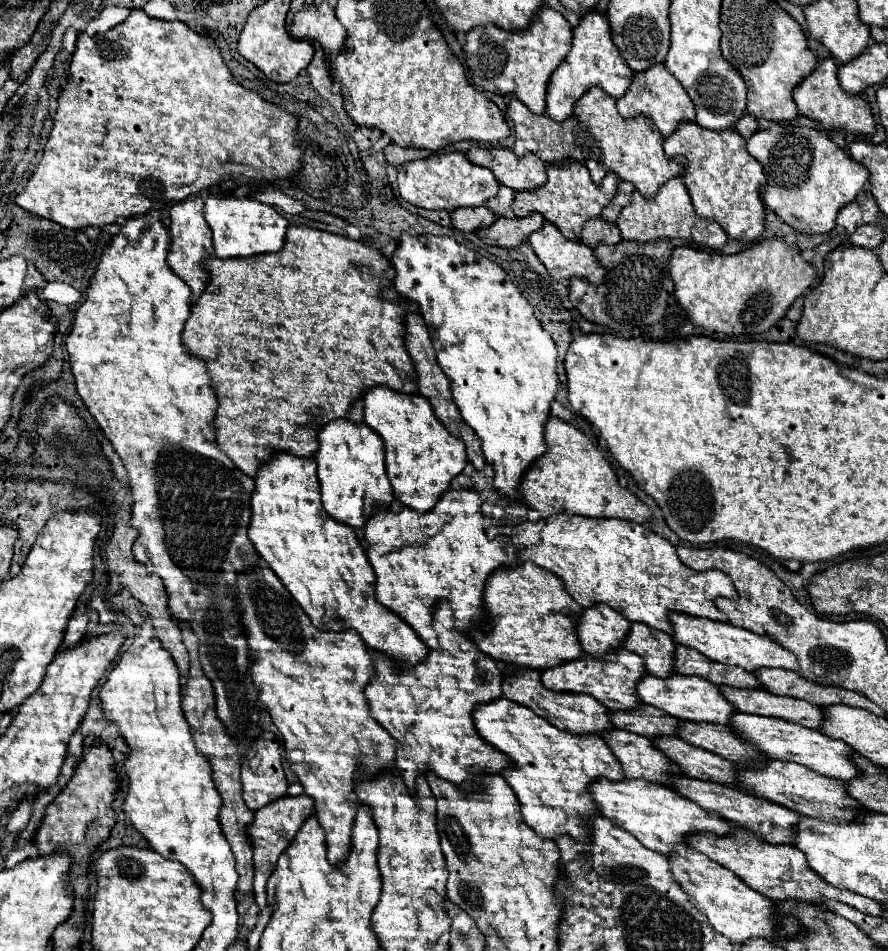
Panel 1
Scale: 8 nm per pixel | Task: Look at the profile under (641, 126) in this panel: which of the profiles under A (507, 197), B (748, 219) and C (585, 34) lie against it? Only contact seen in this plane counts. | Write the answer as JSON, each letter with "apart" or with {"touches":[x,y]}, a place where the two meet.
{"A":"apart","B":{"touches":[665,153]},"C":{"touches":[589,90]}}

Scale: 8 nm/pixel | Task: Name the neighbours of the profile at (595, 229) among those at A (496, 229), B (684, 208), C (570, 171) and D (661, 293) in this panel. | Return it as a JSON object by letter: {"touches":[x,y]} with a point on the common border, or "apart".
{"A":"apart","B":{"touches":[619,230]},"C":{"touches":[584,224]},"D":{"touches":[607,244]}}

